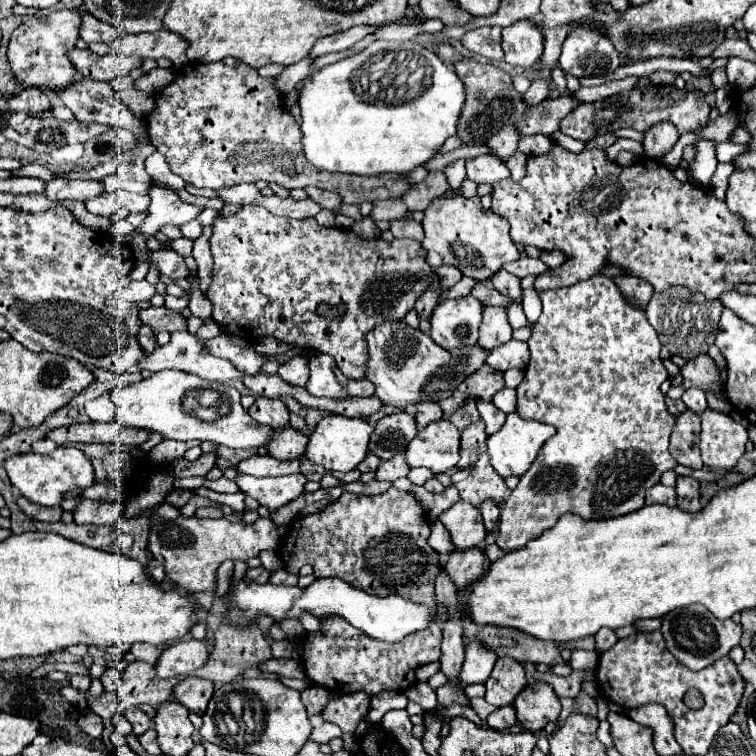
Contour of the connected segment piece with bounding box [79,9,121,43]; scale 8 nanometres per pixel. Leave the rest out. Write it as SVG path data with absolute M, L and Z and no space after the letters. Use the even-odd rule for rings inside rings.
M79 9L81 15L81 27L79 27L79 35L85 43L93 43L93 41L101 41L101 43L109 43L115 41L121 33L117 33L117 29L113 29L113 25L103 23L93 19L89 13L85 13L83 9Z

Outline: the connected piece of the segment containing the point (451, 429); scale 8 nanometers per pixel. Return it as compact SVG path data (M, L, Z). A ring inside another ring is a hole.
M447 419L429 423L409 441L407 463L411 467L427 467L433 473L447 473L459 461L459 437L459 429Z

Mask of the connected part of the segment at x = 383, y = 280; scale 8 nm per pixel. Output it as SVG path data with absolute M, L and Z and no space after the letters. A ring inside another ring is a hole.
M245 205L239 213L229 217L217 217L213 223L213 235L209 239L213 271L207 299L213 305L213 319L217 325L243 341L257 343L263 337L275 337L281 343L307 347L331 355L349 379L365 377L367 343L365 333L381 321L405 319L405 313L413 309L417 297L431 283L431 267L425 261L425 249L413 239L385 241L361 241L349 229L327 229L315 219L287 219L269 213L261 205ZM325 301L335 307L341 301L347 305L347 313L341 319L321 319L317 305Z

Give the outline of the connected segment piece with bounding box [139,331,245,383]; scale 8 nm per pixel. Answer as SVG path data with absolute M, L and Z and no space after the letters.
M187 331L171 333L171 341L169 341L165 347L157 347L153 353L145 355L145 357L139 361L139 369L141 369L141 371L149 371L149 373L157 373L157 371L163 371L163 369L179 369L179 371L187 371L187 373L199 375L199 377L203 377L203 379L221 381L221 383L231 381L231 379L243 379L243 377L245 377L245 373L241 373L233 363L209 355L209 353L201 347L199 339L197 339L195 335L189 335Z

